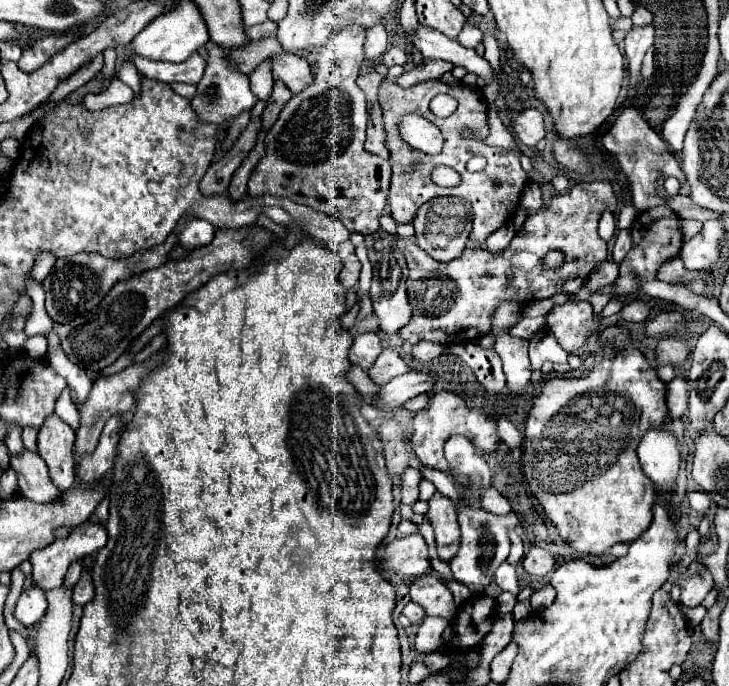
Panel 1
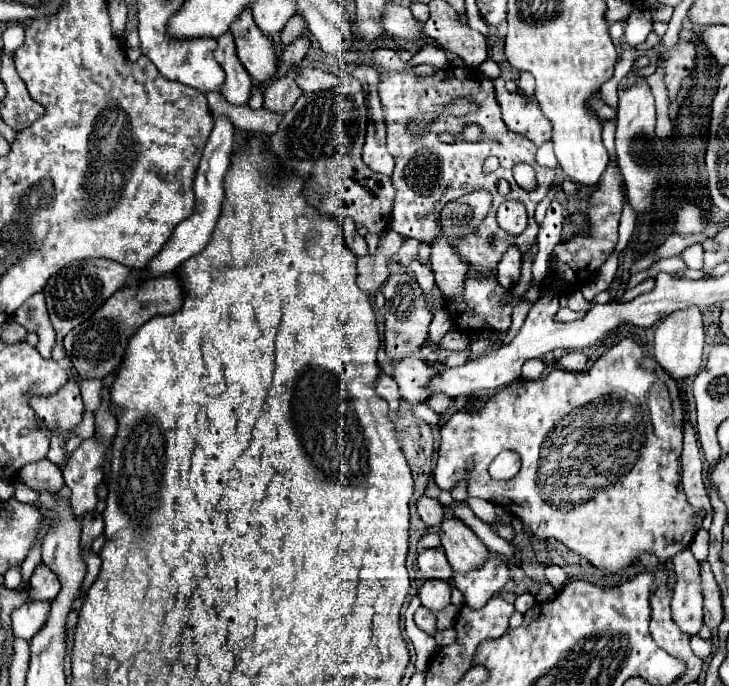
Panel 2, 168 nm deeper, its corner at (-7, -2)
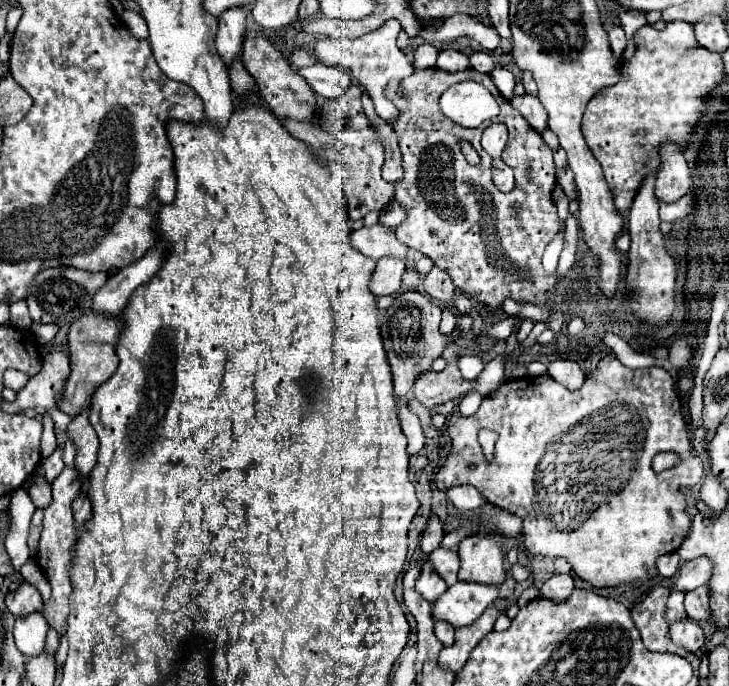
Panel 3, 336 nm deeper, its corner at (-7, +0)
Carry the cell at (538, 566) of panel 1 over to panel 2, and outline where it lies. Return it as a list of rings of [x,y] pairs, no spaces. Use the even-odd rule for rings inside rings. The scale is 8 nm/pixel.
[[[550,565],[550,567],[546,567],[546,579],[548,579],[548,583],[550,585],[554,585],[556,589],[562,589],[562,585],[568,585],[568,573],[562,569],[562,567],[558,567],[558,565]]]

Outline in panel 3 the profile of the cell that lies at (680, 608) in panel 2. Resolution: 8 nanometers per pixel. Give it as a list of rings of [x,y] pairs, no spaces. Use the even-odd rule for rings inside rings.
[[[690,617],[676,619],[670,625],[670,637],[672,637],[672,641],[676,645],[686,647],[688,651],[698,651],[704,645],[704,631],[702,631],[702,627],[696,621],[692,621]]]

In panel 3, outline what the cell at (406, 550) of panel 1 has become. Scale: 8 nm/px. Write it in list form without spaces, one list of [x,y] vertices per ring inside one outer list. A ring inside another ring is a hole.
[[[434,549],[430,555],[426,555],[426,561],[436,569],[436,573],[440,573],[440,577],[448,583],[454,585],[458,581],[458,553],[452,549]]]

